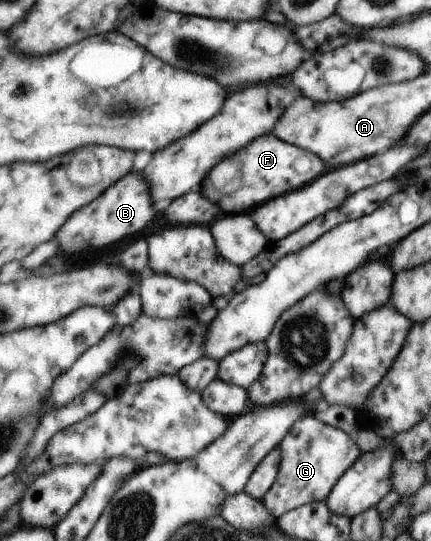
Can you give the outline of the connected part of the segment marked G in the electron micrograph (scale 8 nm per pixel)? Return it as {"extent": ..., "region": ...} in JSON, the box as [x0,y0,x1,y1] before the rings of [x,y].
{"extent":[261,415,361,517],"region":[[[301,415],[290,426],[281,442],[276,481],[263,495],[261,502],[275,517],[304,504],[324,501],[343,474],[361,454],[354,438],[342,430],[320,423],[313,415]]]}

